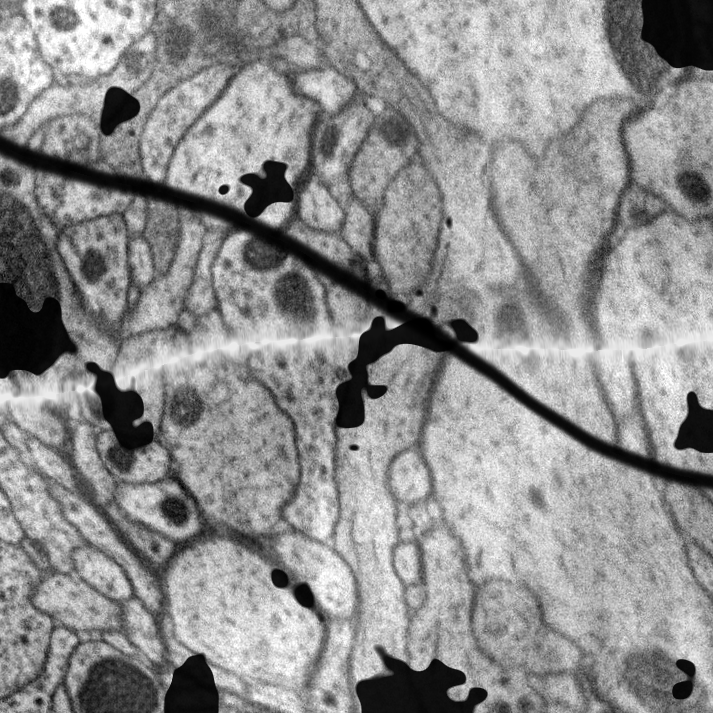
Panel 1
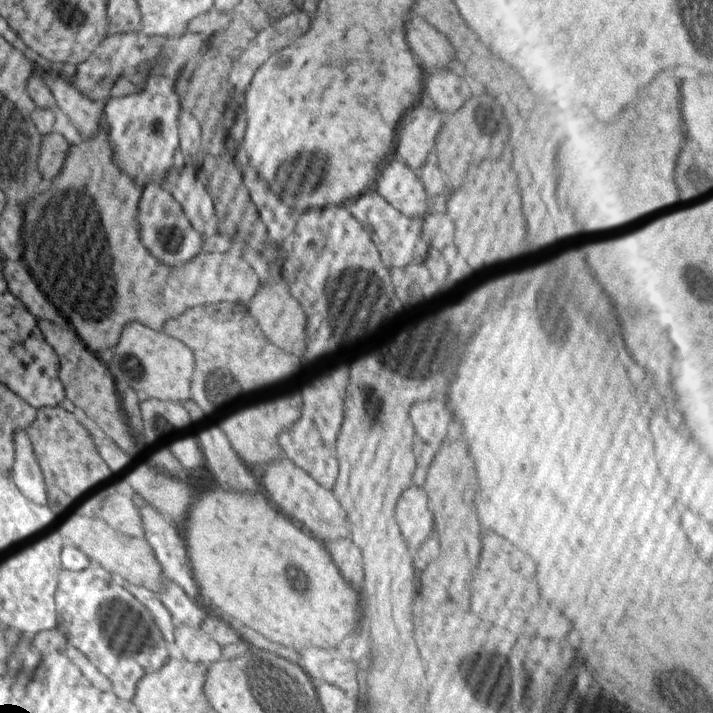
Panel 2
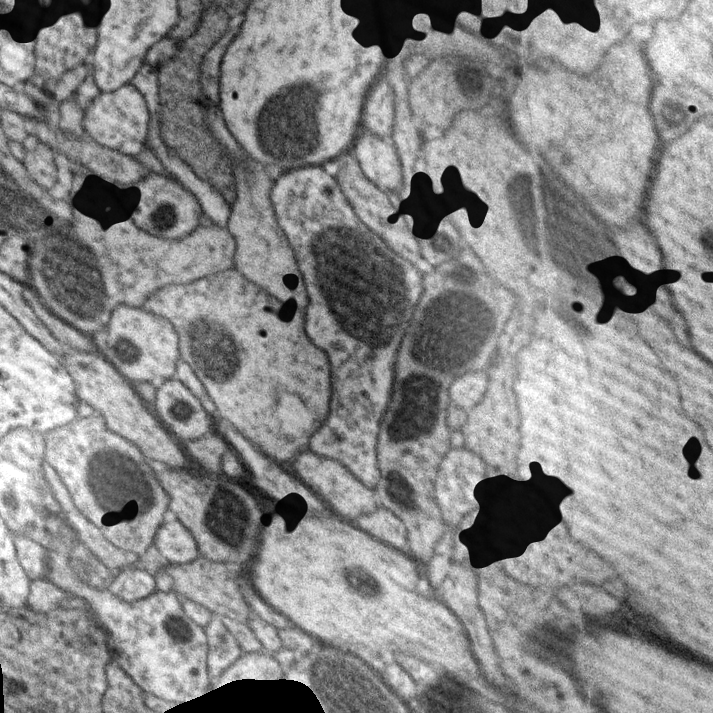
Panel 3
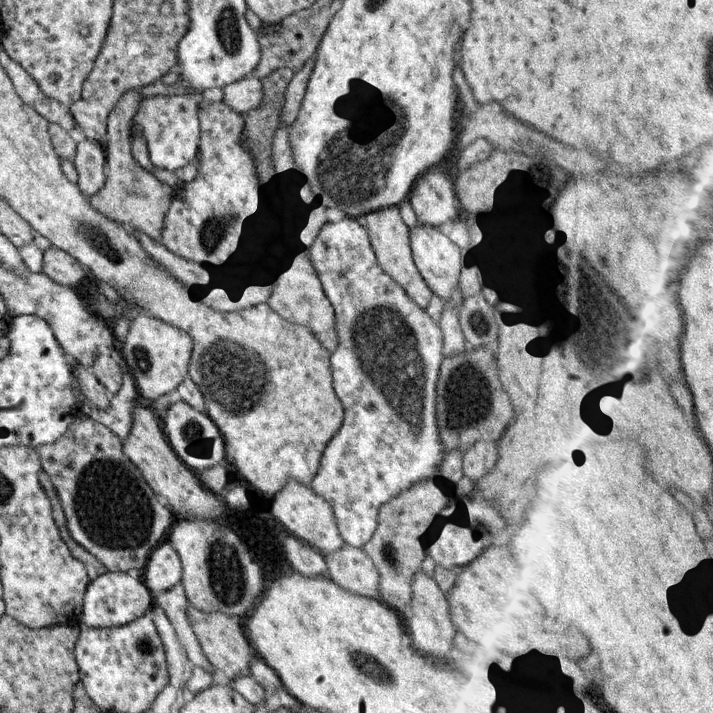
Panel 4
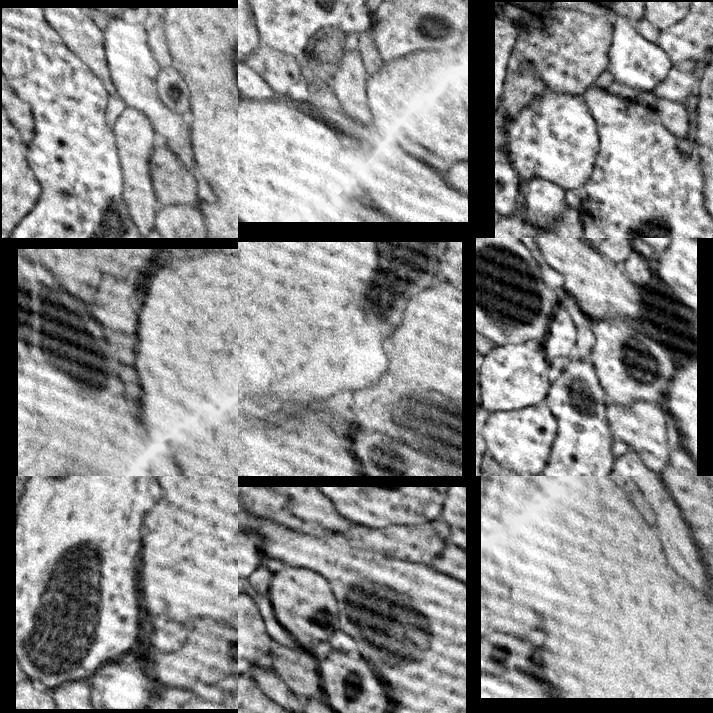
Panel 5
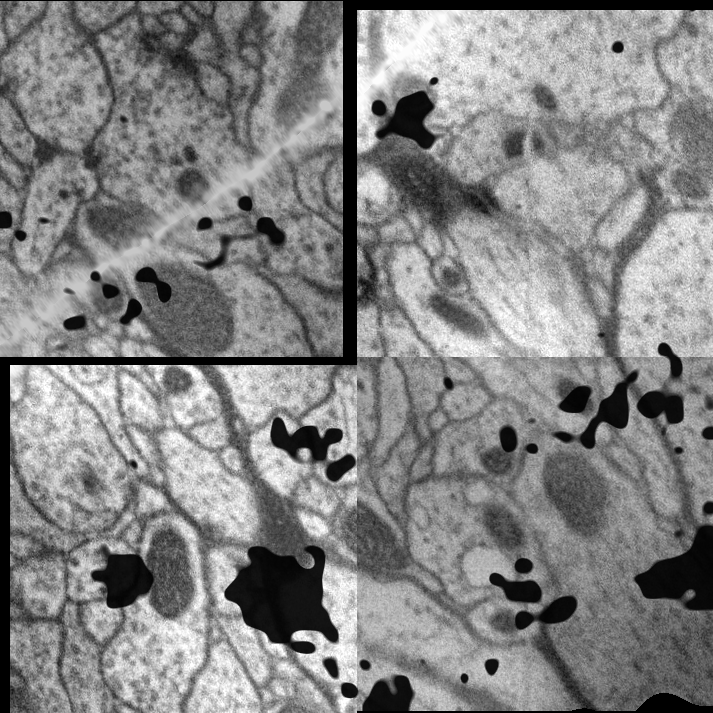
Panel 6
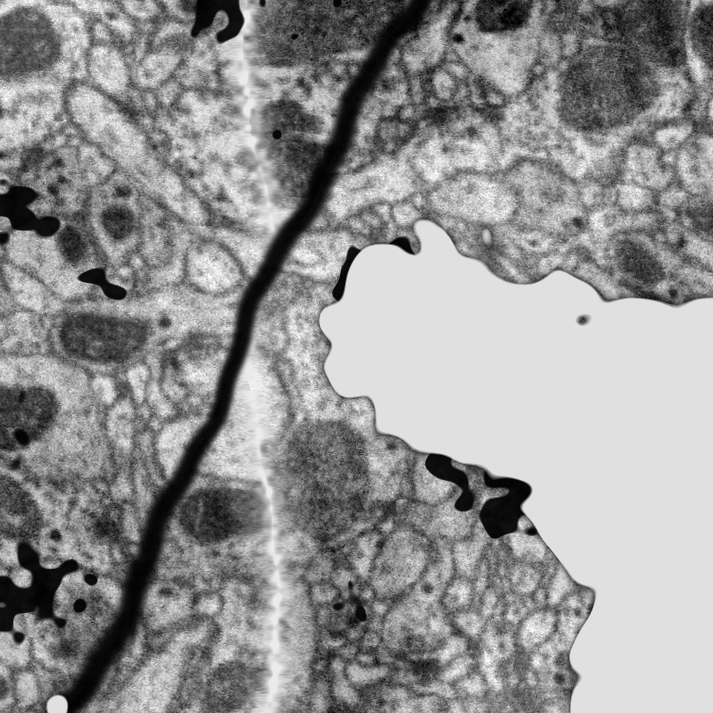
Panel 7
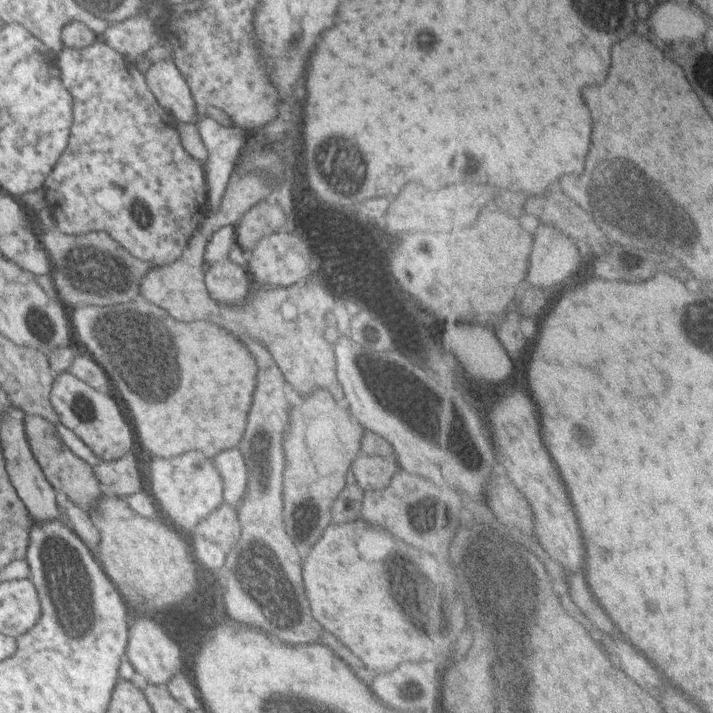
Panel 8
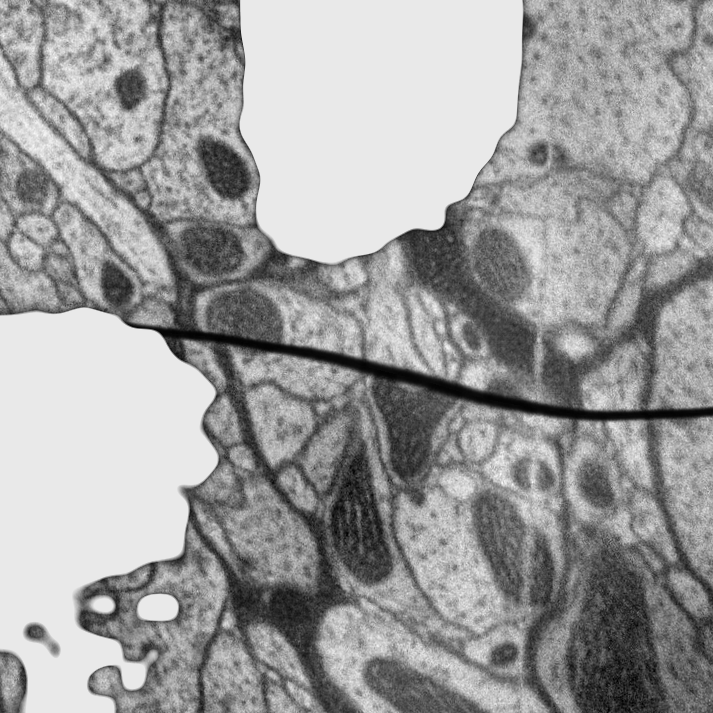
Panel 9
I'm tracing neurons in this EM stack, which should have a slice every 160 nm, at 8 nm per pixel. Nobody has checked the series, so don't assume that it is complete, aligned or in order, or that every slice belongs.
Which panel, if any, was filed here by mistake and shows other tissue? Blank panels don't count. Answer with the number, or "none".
7

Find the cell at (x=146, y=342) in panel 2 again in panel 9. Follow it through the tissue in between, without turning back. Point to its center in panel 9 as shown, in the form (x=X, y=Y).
(x=108, y=282)

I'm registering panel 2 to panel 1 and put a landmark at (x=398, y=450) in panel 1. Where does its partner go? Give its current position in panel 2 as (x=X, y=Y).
(x=411, y=405)

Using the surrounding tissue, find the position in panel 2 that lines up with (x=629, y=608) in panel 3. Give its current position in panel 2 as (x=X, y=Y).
(x=569, y=660)

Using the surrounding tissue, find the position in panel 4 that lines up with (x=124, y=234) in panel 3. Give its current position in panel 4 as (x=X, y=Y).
(x=157, y=260)

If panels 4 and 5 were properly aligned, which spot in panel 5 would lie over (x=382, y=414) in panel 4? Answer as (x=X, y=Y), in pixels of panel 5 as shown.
(x=74, y=190)

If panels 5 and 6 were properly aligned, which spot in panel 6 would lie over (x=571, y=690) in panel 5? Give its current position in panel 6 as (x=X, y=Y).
(x=586, y=662)

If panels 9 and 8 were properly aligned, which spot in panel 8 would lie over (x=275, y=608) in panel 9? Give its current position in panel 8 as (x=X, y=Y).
(x=184, y=644)

